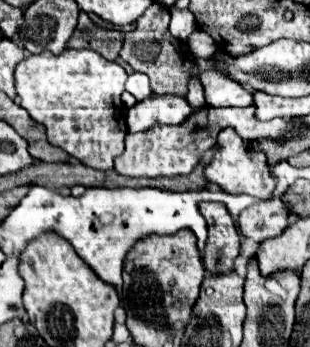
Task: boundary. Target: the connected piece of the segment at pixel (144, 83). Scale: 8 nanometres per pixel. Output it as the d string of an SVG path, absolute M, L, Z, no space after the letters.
M132 73L126 81L126 91L130 91L136 99L144 99L144 95L152 95L148 75L144 73Z

